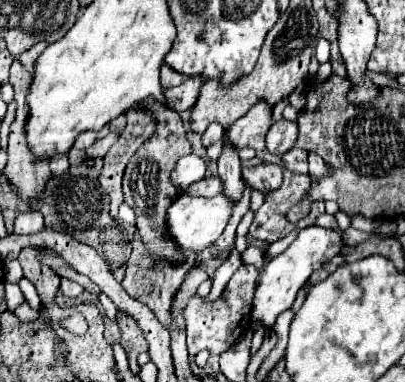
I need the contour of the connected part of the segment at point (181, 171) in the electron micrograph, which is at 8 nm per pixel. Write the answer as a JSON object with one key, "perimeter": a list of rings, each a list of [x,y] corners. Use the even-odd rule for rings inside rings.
{"perimeter":[[[189,154],[178,160],[174,171],[172,171],[172,183],[186,191],[186,187],[198,179],[202,179],[206,173],[206,164],[203,156]]]}

